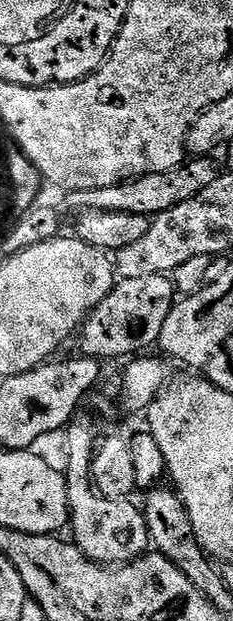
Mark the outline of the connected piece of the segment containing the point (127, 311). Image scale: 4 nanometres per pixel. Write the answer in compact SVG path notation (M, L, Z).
M165 273L142 278L121 279L110 293L88 315L82 327L85 334L83 353L98 360L104 358L132 358L160 338L161 326L176 302L173 279Z

